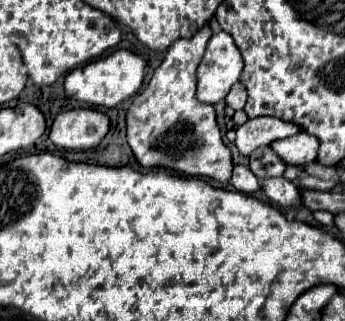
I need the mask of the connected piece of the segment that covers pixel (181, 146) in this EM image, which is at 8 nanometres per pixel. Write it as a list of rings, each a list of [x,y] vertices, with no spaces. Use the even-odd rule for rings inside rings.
[[[205,24],[195,36],[175,40],[147,88],[133,98],[127,110],[127,142],[141,166],[161,166],[173,174],[207,176],[217,182],[231,180],[233,158],[231,150],[223,144],[215,108],[197,100],[197,64],[211,34],[211,26]]]

